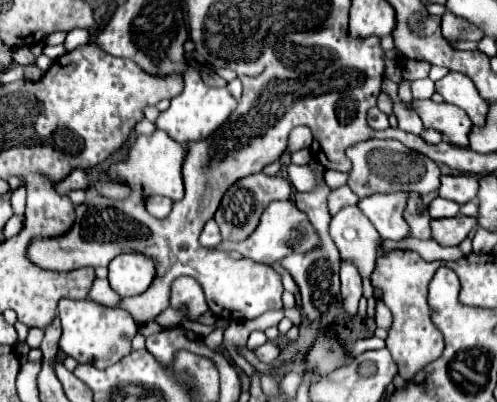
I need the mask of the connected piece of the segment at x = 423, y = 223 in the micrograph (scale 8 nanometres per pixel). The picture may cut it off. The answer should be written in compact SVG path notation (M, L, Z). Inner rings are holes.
M409 192L404 216L410 226L410 237L423 240L430 239L432 238L430 230L431 218L428 216L427 209L418 212L418 202L420 202L420 196L414 194L414 192Z

